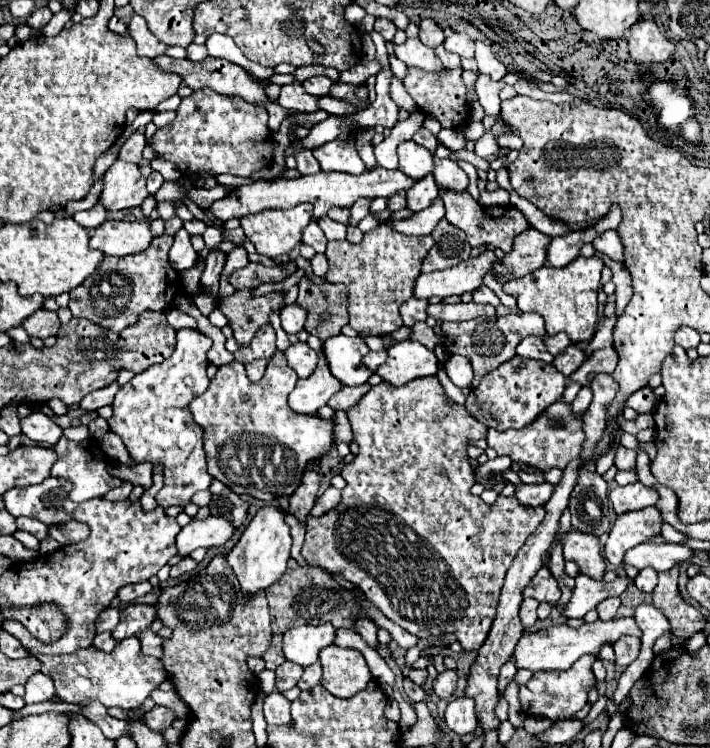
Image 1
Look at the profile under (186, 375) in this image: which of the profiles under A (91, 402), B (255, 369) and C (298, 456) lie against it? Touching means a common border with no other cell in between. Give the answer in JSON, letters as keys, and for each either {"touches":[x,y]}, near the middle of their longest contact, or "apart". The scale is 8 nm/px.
{"A":{"touches":[114,395]},"B":"apart","C":{"touches":[201,429]}}

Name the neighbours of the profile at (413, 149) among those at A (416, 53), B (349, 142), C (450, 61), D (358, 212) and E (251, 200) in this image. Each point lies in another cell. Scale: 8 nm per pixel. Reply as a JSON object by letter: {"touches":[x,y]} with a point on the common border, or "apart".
{"A":"apart","B":"apart","C":"apart","D":"apart","E":{"touches":[406,175]}}

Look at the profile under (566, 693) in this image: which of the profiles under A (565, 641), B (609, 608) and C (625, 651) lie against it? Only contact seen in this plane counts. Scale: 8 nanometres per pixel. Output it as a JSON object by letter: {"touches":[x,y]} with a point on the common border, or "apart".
{"A":{"touches":[567,668]},"B":"apart","C":"apart"}

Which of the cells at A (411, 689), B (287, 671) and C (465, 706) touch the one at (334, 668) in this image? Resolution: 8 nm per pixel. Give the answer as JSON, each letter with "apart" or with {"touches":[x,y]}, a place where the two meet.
{"A":"apart","B":"apart","C":"apart"}

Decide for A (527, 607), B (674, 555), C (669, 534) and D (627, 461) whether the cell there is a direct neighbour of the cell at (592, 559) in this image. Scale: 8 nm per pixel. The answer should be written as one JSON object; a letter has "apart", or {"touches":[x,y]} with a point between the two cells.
{"A":"apart","B":"apart","C":"apart","D":"apart"}

